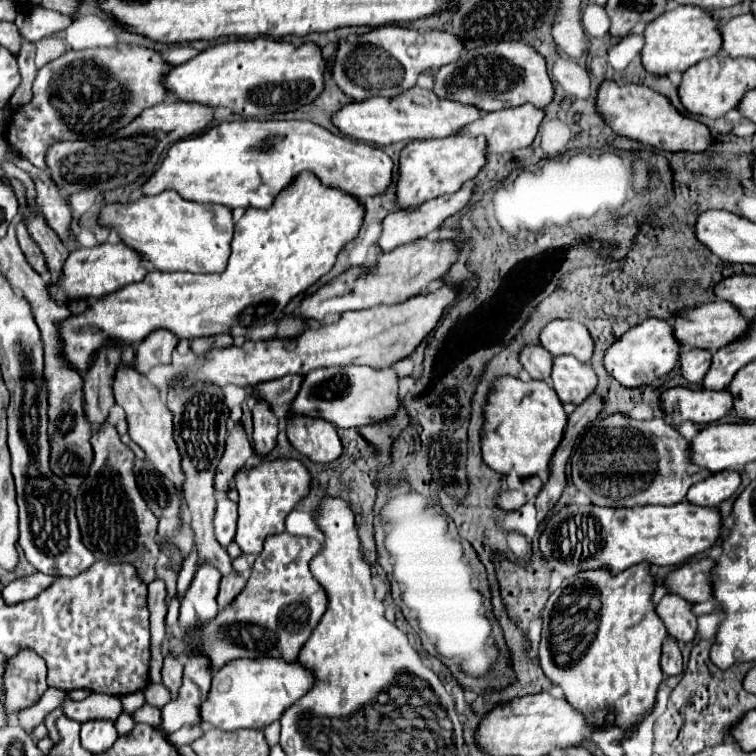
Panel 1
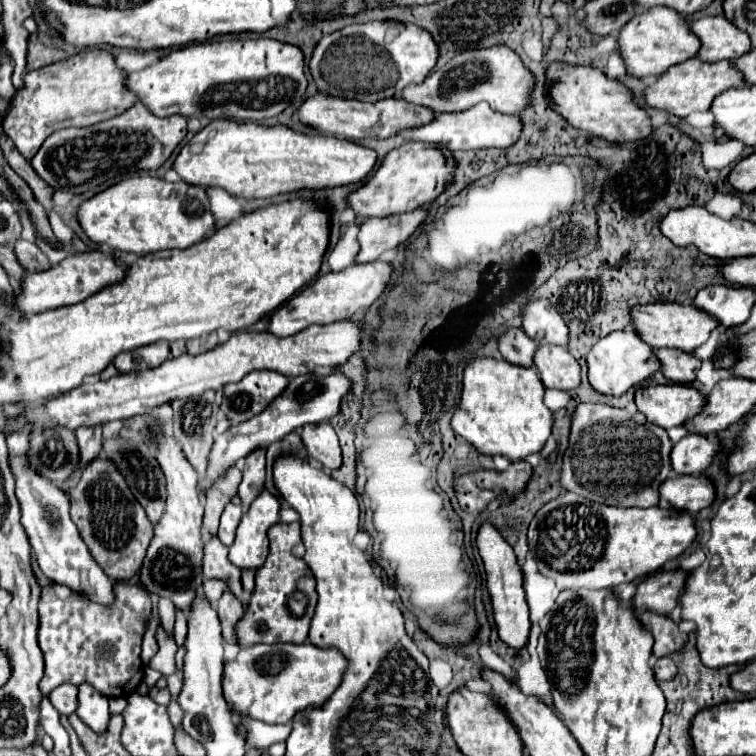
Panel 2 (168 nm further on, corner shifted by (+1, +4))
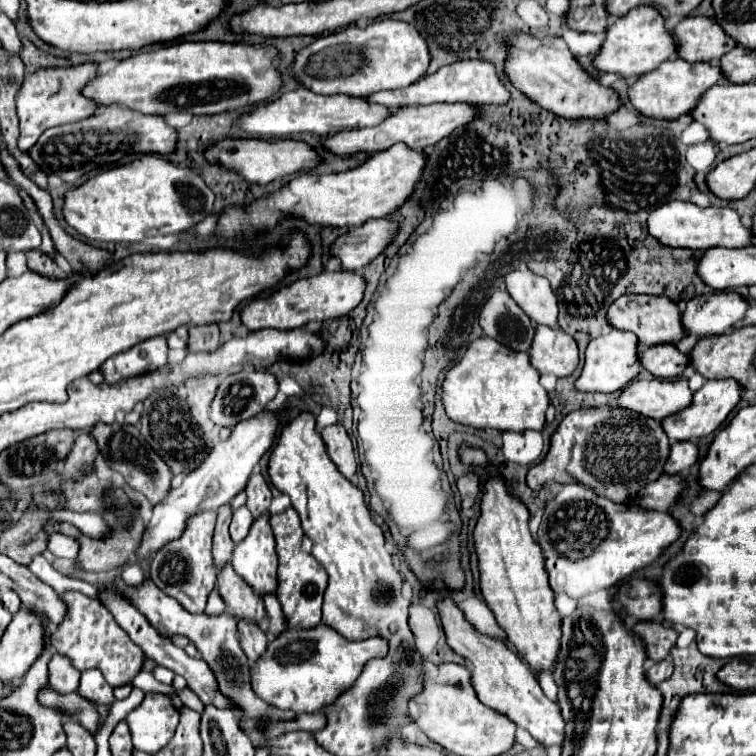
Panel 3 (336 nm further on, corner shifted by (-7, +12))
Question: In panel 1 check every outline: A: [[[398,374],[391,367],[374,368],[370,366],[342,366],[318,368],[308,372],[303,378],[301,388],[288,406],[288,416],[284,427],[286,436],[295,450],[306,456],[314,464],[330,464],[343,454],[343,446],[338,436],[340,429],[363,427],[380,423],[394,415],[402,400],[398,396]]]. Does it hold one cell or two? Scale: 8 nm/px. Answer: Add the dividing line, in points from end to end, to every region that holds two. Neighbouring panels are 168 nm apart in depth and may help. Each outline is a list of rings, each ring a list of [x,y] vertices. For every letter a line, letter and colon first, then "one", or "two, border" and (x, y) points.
A: two, border (289, 417), (298, 414), (318, 417), (325, 419), (338, 430)

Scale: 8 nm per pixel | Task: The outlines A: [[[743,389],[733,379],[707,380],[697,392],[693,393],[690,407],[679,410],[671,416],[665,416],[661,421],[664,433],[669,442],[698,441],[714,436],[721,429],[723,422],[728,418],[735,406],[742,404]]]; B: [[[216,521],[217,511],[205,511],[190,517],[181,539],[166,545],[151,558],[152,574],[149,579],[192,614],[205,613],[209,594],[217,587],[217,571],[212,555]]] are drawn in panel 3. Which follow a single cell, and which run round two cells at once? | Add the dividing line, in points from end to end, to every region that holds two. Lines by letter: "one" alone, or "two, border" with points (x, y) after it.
A: one
B: one

